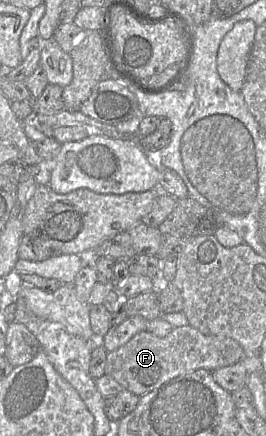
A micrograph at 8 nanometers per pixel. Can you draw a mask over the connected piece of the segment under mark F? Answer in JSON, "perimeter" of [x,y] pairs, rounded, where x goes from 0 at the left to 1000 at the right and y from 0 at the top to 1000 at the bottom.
{"perimeter":[[[707,743],[650,752],[617,773],[556,759],[523,761],[462,794],[406,807],[395,858],[432,869],[470,894],[526,911],[673,862],[748,846],[808,851],[891,835],[921,817],[887,780],[846,768],[774,768]]]}

